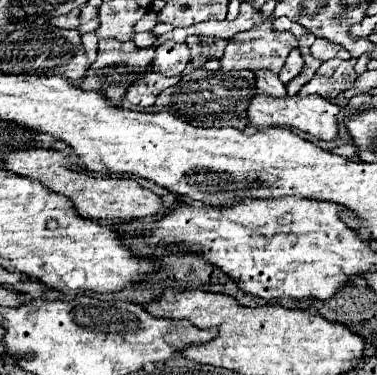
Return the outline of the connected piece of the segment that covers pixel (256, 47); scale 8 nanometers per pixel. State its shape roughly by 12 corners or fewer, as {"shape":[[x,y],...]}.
{"shape":[[270,22],[228,42],[222,70],[278,74],[298,42]]}

